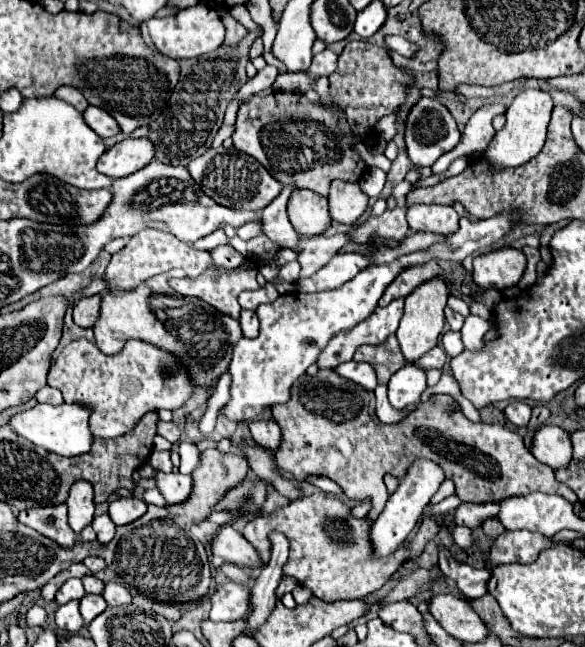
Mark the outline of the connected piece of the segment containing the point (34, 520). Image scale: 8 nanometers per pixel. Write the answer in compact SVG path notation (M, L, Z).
M67 504L21 510L19 522L41 532L43 536L59 542L59 546L73 546L75 544L75 532L67 524Z

